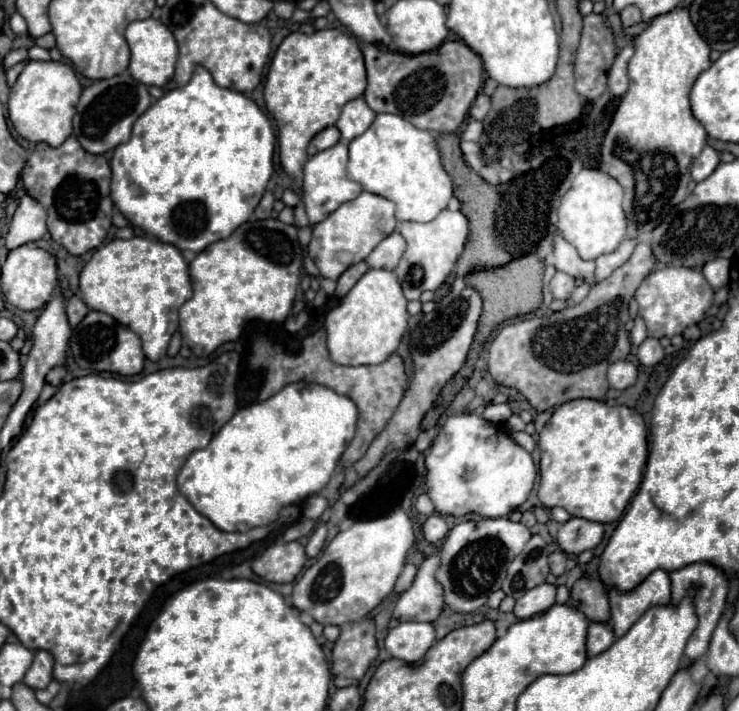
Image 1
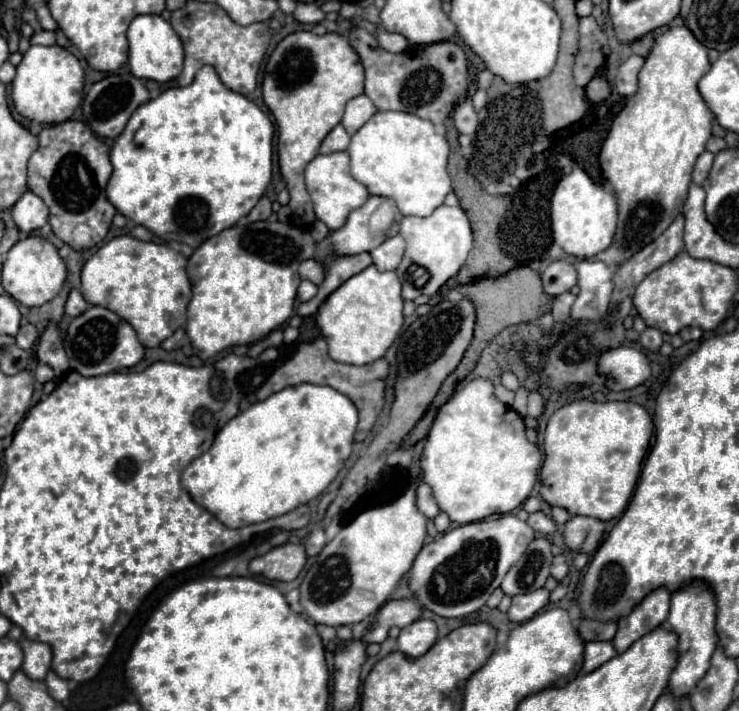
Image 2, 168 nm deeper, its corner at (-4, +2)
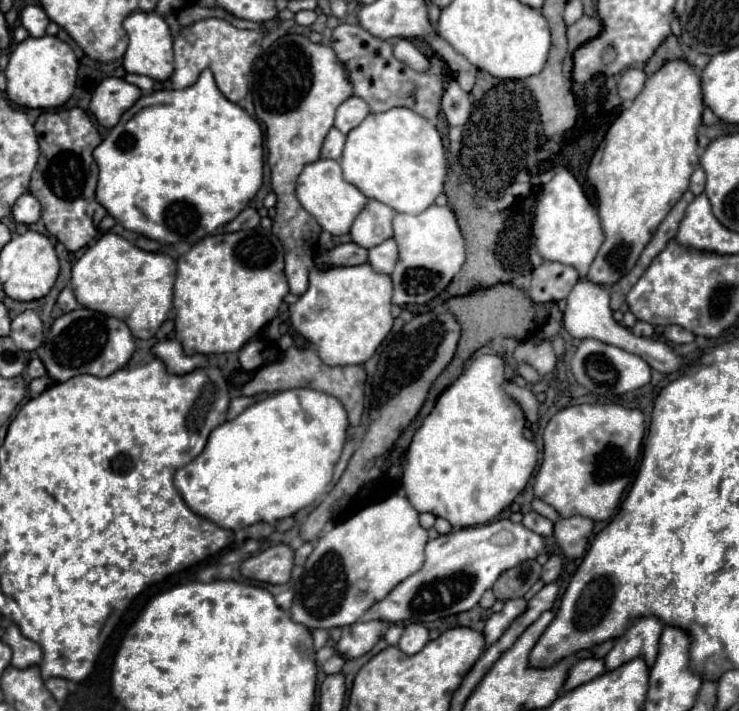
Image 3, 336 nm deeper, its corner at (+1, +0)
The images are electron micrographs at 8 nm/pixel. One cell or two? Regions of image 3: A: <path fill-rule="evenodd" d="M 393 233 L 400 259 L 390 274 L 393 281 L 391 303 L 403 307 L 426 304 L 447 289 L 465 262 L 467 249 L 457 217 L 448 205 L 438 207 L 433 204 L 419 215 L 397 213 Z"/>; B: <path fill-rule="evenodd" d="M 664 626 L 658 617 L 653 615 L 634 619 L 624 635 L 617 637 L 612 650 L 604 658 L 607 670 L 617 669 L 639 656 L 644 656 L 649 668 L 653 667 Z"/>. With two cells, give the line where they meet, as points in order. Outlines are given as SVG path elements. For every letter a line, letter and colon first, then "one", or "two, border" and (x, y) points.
A: one
B: one

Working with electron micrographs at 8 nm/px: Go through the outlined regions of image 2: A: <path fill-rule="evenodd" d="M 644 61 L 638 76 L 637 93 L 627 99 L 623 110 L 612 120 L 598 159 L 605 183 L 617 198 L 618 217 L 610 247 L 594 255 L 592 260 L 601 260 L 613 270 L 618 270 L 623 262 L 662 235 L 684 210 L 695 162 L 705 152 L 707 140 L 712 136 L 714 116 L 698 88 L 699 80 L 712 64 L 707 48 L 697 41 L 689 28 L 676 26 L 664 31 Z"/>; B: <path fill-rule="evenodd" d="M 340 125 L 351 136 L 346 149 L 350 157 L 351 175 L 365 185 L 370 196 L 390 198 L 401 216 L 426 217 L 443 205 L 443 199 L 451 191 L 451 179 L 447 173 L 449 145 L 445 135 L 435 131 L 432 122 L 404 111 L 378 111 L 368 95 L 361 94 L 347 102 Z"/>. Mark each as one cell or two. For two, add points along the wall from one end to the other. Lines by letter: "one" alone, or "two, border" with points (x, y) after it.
A: one
B: two, border (377, 111), (364, 123), (351, 136)

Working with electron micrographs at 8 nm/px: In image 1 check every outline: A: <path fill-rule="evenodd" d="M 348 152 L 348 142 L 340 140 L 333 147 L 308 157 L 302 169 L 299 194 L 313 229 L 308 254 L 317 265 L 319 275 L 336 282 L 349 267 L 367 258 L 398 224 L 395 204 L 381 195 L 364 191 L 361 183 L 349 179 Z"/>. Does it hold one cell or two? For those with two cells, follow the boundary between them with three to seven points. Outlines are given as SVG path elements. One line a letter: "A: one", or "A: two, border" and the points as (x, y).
A: two, border (363, 189), (357, 196), (346, 200), (325, 218), (311, 225)

